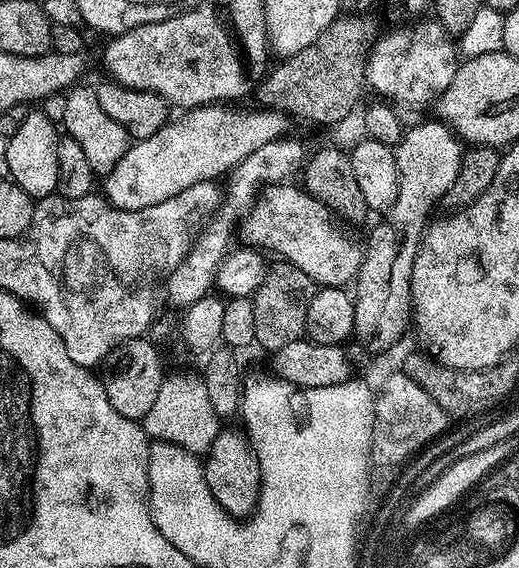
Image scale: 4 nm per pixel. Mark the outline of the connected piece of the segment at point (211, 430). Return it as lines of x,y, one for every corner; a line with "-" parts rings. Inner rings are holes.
179,372
162,381
159,395
141,421
146,435
154,441
167,441
187,449
192,455
208,453
221,429
221,417
209,399
204,379
197,373

